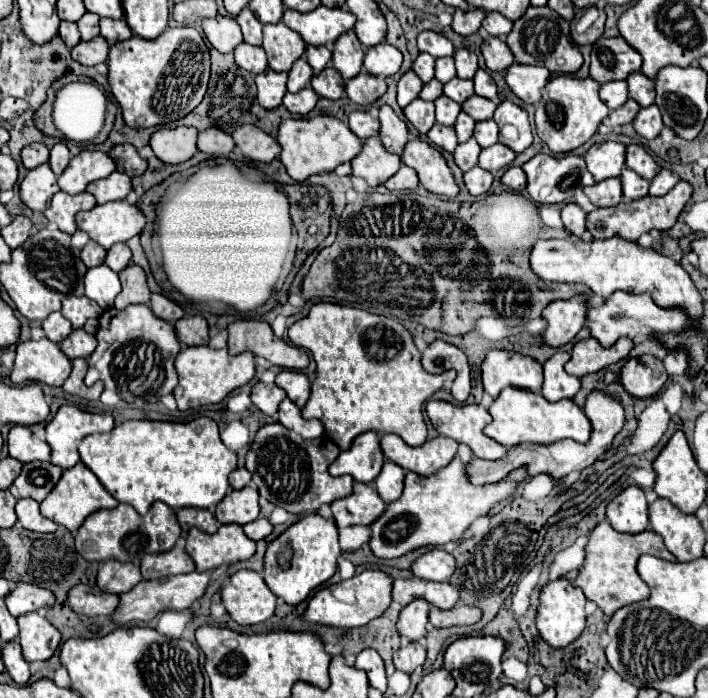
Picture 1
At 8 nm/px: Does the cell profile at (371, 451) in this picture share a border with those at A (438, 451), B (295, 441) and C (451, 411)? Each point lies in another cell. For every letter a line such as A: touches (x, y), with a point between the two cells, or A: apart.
A: touches (380, 447)
B: touches (340, 475)
C: apart

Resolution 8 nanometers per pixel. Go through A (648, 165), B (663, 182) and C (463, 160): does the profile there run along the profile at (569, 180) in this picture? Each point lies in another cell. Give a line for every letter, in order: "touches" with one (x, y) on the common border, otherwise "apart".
A: apart
B: apart
C: apart

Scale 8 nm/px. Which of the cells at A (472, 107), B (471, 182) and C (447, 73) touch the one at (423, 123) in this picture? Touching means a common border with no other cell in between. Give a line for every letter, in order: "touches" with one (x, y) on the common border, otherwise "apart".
A: apart
B: apart
C: apart

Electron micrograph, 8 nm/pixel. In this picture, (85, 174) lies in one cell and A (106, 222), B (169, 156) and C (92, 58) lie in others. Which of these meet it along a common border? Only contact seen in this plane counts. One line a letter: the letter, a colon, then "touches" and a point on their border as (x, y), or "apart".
A: apart
B: apart
C: apart

